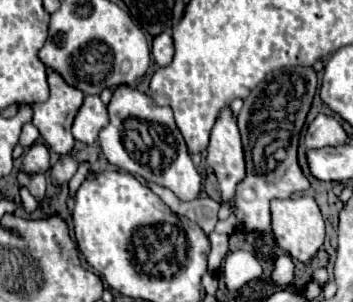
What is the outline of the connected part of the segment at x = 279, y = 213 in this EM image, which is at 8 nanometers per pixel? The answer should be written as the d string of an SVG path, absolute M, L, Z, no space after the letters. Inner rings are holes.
M297 196L297 198L285 198L285 200L273 200L271 202L271 228L275 234L277 244L293 258L303 264L311 262L325 240L325 222L323 216L309 196Z

